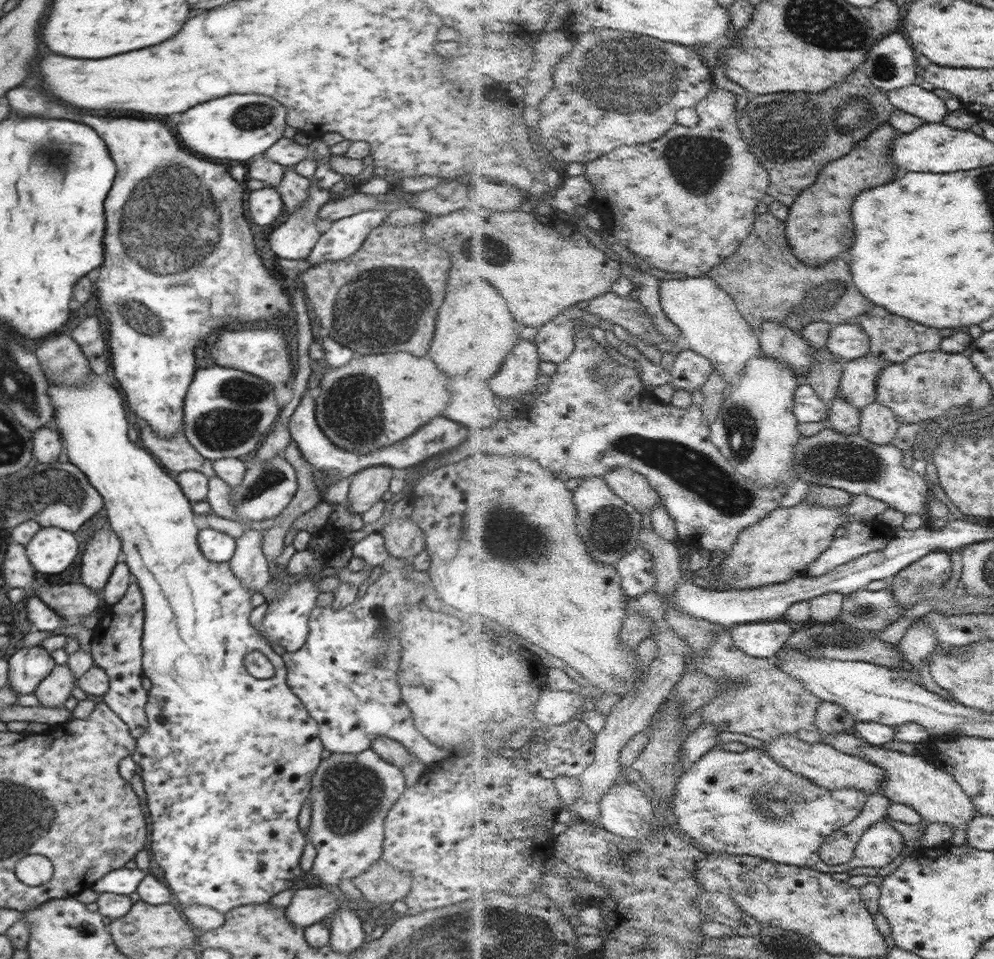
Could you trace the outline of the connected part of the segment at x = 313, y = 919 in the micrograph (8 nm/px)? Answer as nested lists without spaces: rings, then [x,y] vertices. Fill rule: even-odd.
[[[302,885],[296,889],[290,904],[285,907],[287,921],[302,928],[312,926],[330,916],[328,914],[338,910],[344,902],[347,901],[339,887]]]

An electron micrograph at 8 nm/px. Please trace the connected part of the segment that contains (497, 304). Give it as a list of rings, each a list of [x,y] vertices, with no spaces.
[[[464,284],[454,292],[448,292],[438,310],[430,356],[438,368],[452,378],[484,377],[490,381],[499,375],[508,355],[519,345],[520,330],[508,300],[499,288],[492,284]]]

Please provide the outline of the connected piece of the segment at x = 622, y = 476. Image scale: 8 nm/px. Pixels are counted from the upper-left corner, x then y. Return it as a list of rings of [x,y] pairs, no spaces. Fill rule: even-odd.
[[[618,467],[606,477],[611,487],[640,512],[652,514],[655,504],[662,501],[650,479],[632,467]]]

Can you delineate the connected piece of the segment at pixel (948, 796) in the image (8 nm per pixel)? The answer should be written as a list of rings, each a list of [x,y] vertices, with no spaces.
[[[866,742],[862,747],[864,758],[878,767],[887,770],[887,778],[884,781],[883,794],[892,802],[902,802],[914,806],[920,821],[927,827],[933,822],[943,822],[953,828],[952,838],[949,844],[960,846],[967,842],[967,829],[971,821],[975,819],[978,810],[971,798],[963,792],[962,786],[955,780],[953,773],[937,768],[920,755],[908,755],[900,751],[884,749]]]

